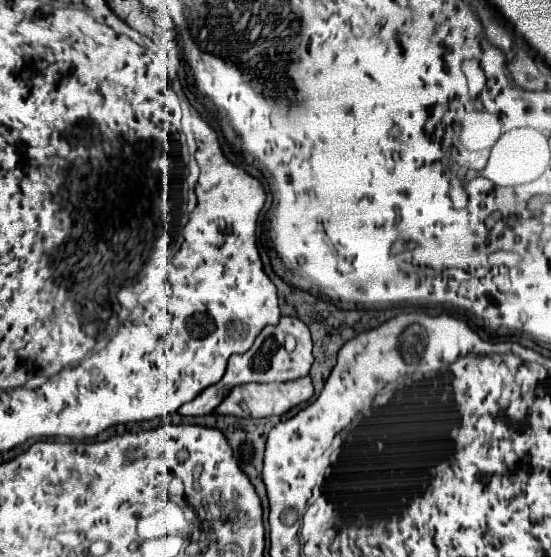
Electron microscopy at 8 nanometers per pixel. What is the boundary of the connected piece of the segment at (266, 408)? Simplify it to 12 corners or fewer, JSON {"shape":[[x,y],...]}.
{"shape":[[310,377],[238,385],[218,415],[270,417],[314,395]]}

